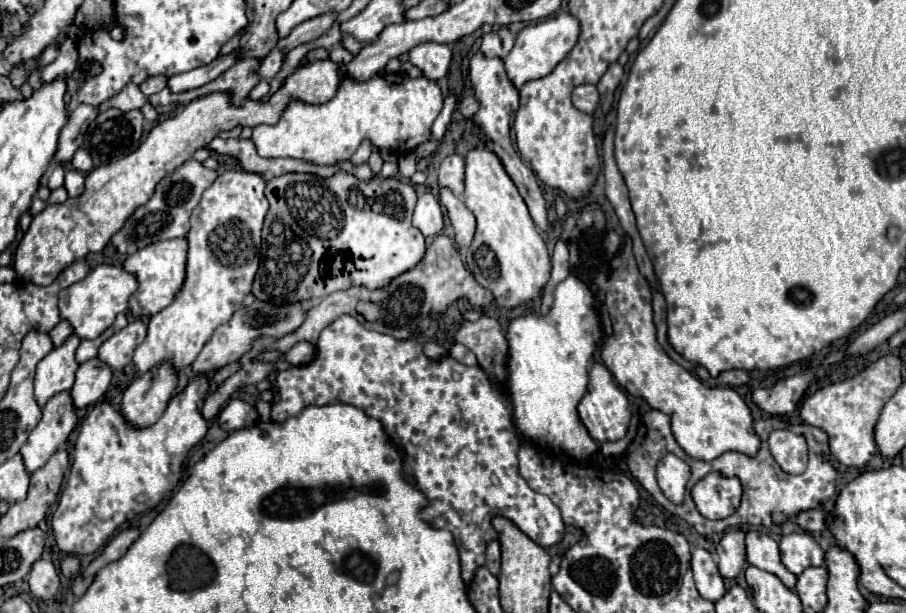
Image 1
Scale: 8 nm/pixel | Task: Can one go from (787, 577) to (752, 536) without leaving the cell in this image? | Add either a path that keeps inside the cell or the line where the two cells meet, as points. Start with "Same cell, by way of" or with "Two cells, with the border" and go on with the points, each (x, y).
Same cell, by way of (781, 572), (762, 564)

